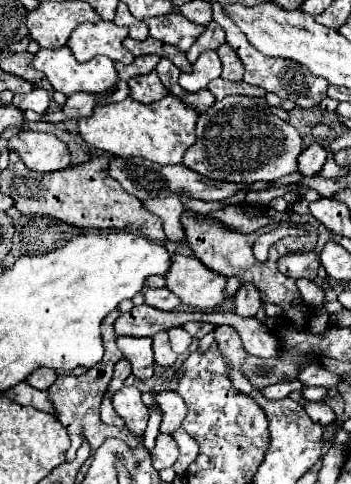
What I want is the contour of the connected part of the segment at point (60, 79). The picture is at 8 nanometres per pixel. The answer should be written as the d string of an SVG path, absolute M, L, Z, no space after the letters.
M61 47L61 49L41 49L37 55L35 55L35 61L33 61L35 69L41 71L51 87L55 91L61 91L63 95L73 95L73 93L79 93L79 91L85 91L85 93L107 93L111 89L115 89L117 85L117 71L113 67L113 61L107 59L107 57L93 57L89 63L77 63L77 59L73 57L73 53L67 49L67 47Z

